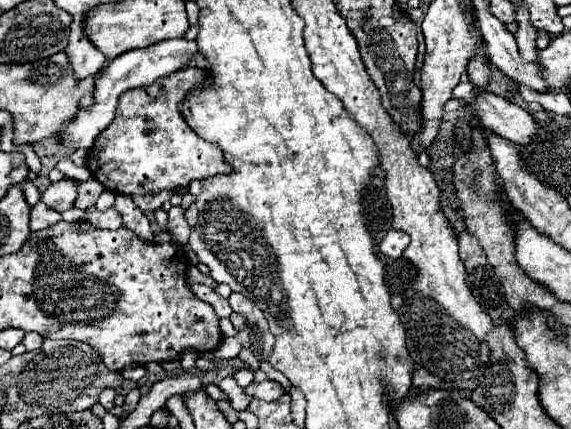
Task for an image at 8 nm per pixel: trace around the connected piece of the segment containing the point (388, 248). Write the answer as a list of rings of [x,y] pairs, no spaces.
[[[388,231],[386,237],[380,241],[378,249],[380,253],[392,257],[392,259],[398,259],[402,255],[402,251],[408,247],[410,243],[410,237],[404,233],[404,231]]]

